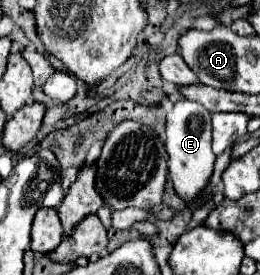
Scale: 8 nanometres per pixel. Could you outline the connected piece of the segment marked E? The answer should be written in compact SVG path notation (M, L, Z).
M177 101L173 109L167 113L167 153L169 153L169 177L173 179L173 187L181 199L185 199L191 207L199 193L207 187L209 177L213 173L215 155L211 151L211 113L193 101Z

